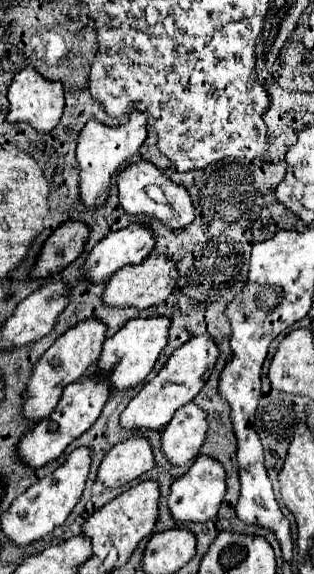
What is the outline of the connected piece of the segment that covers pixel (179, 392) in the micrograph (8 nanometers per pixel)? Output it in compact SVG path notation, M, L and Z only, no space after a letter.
M196 335L190 341L186 341L180 349L172 353L172 357L166 361L166 365L160 369L160 373L144 385L144 389L128 403L128 407L122 411L120 421L122 427L148 427L148 429L162 429L170 423L176 409L190 403L198 391L206 385L206 379L210 377L210 371L214 369L216 361L220 357L220 349L210 339L210 335Z

